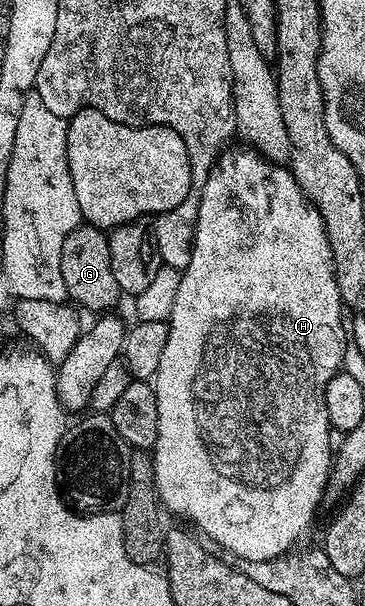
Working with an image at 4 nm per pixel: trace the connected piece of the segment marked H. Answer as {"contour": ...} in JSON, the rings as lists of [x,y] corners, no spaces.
{"contour":[[[249,147],[234,148],[227,148],[221,153],[214,170],[197,194],[198,214],[194,224],[192,259],[188,259],[188,267],[181,270],[180,287],[176,287],[168,318],[168,341],[164,343],[164,355],[160,355],[160,367],[152,378],[158,412],[158,434],[152,456],[154,485],[165,512],[191,521],[203,538],[211,537],[220,548],[231,553],[231,558],[239,557],[242,563],[249,563],[274,560],[290,553],[298,545],[298,536],[313,521],[322,495],[327,494],[332,464],[332,430],[324,391],[328,387],[328,379],[335,377],[342,368],[348,344],[348,325],[344,320],[342,296],[336,283],[334,260],[322,217],[302,194],[286,165],[276,165]]]}

